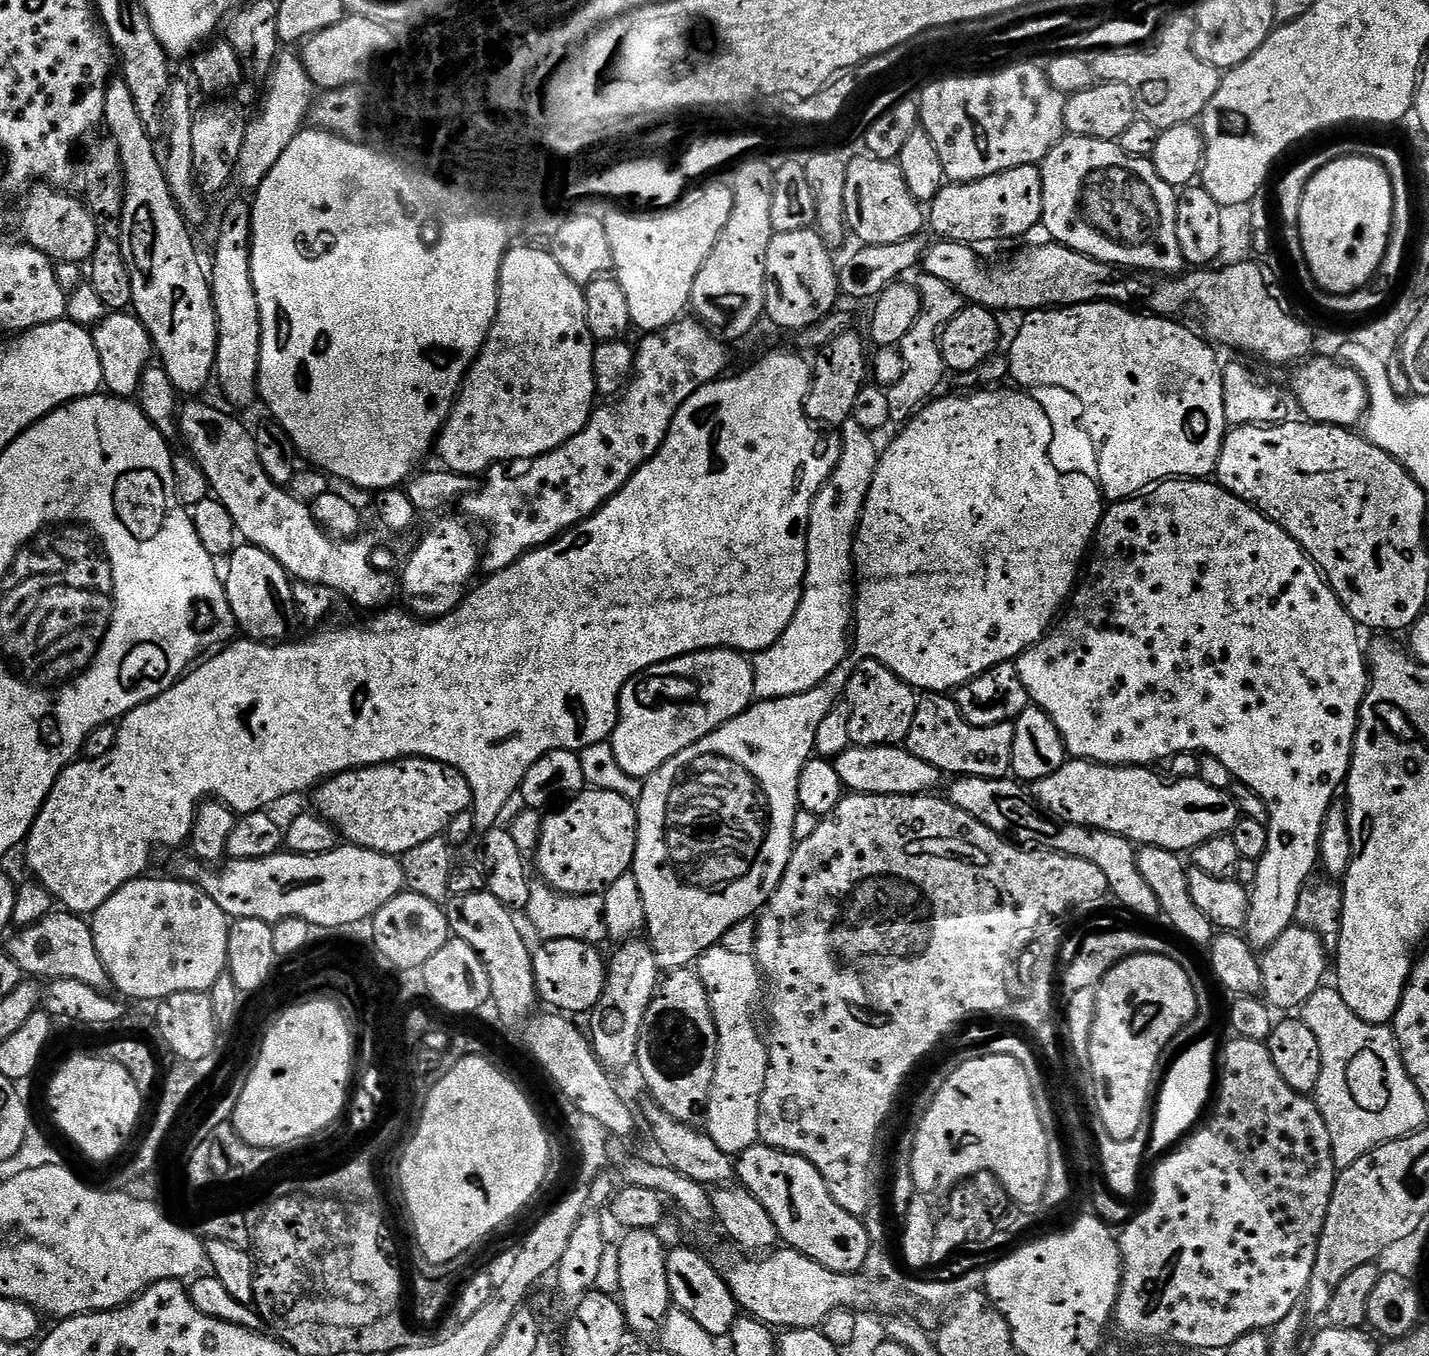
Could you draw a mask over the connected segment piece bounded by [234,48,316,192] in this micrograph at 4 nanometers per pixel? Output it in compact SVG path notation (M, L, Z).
M282 48L277 52L275 66L266 82L266 96L260 114L253 117L247 126L235 170L235 181L254 192L260 188L266 174L282 158L283 151L290 146L305 125L316 98L316 87L306 74L303 59L291 49Z

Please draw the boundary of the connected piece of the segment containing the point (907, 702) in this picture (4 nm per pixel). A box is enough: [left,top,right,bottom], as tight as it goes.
[846,658,918,747]

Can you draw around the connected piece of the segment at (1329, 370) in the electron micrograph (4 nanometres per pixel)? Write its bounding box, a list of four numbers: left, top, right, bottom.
[1292,356,1368,429]

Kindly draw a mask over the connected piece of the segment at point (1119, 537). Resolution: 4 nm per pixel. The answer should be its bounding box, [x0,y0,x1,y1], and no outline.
[1014,478,1370,950]

